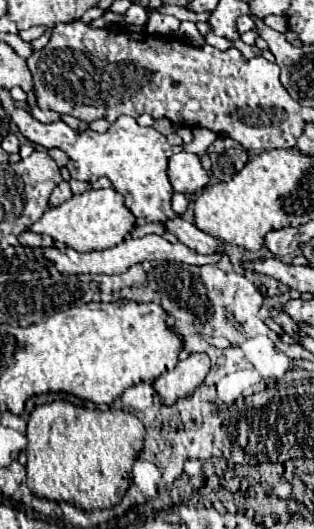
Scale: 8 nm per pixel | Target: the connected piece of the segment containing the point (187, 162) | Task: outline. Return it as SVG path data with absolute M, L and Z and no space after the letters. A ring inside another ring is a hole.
M177 152L169 158L167 176L173 190L181 194L195 194L209 184L209 174L203 170L199 156L189 152Z

